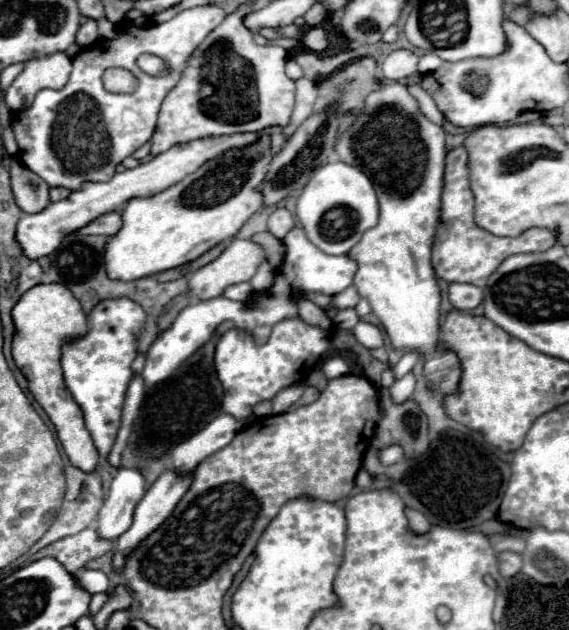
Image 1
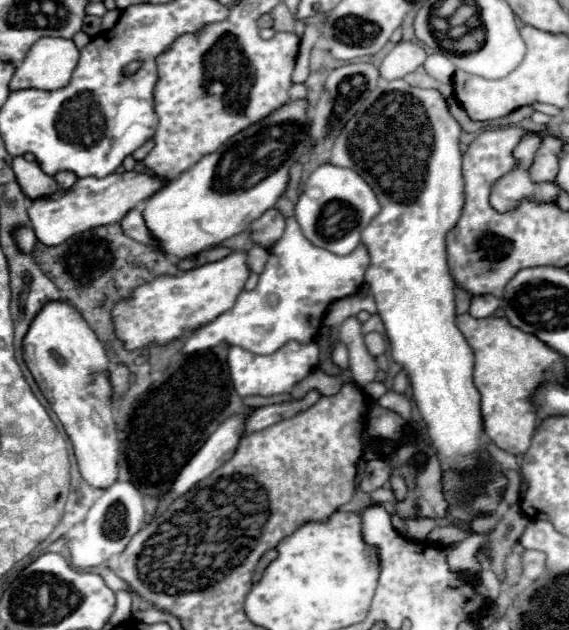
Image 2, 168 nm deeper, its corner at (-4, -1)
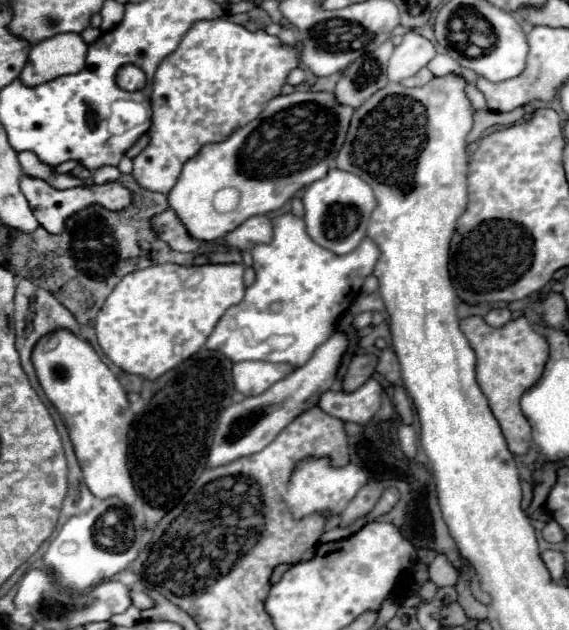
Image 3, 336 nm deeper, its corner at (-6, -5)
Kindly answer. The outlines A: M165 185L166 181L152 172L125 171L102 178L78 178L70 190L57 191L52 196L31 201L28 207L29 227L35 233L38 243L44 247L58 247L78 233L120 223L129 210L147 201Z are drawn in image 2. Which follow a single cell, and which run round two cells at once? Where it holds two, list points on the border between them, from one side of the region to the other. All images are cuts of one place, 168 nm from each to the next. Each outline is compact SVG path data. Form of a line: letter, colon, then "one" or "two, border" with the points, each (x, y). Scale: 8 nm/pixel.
A: one

